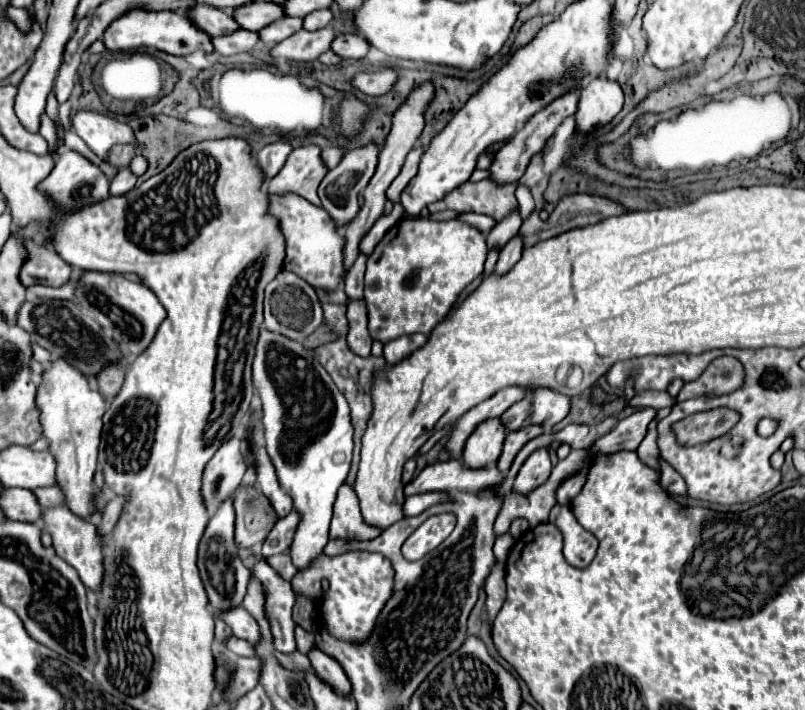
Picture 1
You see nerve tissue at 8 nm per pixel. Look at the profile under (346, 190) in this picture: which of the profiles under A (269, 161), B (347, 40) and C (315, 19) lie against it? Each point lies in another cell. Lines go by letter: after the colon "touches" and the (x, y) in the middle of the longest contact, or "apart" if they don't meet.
A: apart
B: apart
C: apart

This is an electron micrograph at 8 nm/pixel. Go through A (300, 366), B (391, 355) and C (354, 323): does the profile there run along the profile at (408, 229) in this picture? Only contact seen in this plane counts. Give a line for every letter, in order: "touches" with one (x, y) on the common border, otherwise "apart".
A: apart
B: touches (406, 335)
C: touches (367, 320)

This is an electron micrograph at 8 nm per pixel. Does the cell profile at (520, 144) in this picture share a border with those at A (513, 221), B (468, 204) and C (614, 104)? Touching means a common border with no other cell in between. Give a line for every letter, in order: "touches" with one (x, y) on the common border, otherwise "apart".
A: apart
B: touches (501, 184)
C: touches (577, 102)

